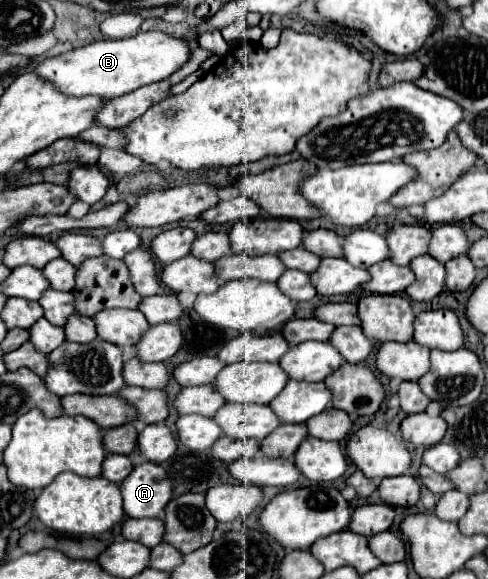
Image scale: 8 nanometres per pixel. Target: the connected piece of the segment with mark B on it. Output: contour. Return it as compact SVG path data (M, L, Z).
M140 32L122 40L98 40L88 46L42 60L34 74L48 80L58 92L66 96L98 96L112 100L124 96L140 86L166 80L190 58L190 48L184 38L174 38L162 32Z

